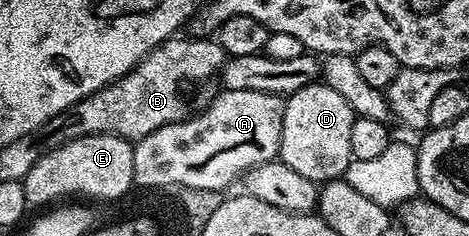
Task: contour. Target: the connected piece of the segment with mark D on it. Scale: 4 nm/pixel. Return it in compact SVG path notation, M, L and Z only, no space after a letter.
M322 81L293 92L283 108L283 135L279 145L279 158L293 172L305 176L310 182L322 184L342 179L353 159L349 152L349 131L357 117L353 108Z

